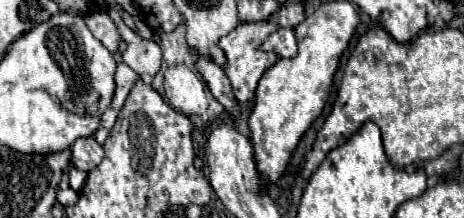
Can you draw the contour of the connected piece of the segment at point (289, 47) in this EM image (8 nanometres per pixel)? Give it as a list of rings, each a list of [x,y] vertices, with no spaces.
[[[280,28],[274,34],[268,36],[268,40],[262,44],[262,50],[268,52],[276,52],[280,58],[292,58],[298,54],[298,46],[296,46],[296,36],[294,30],[290,28]]]

